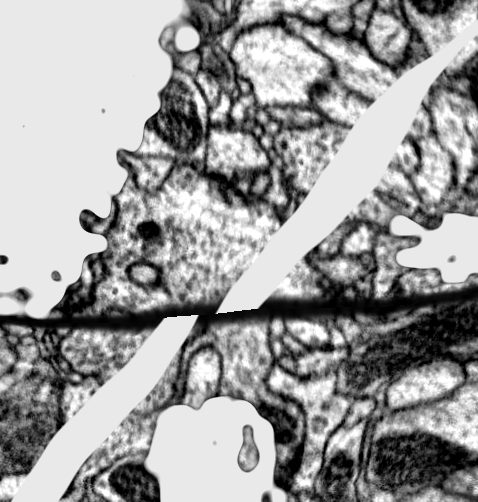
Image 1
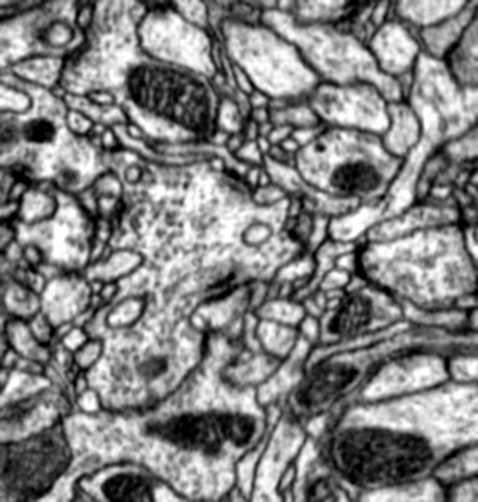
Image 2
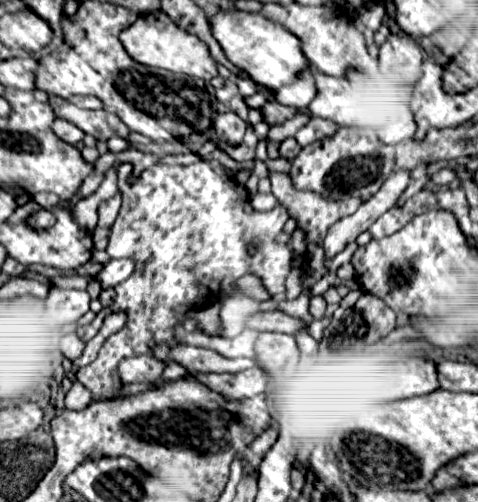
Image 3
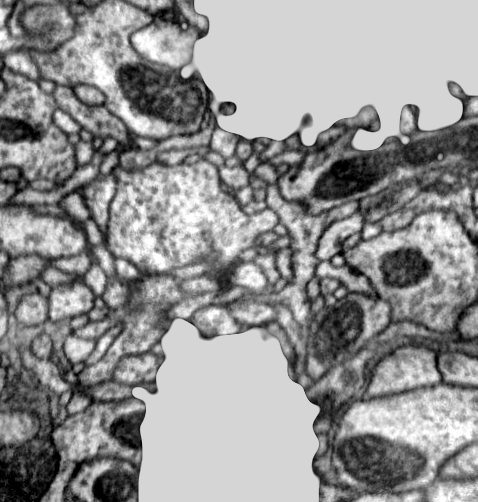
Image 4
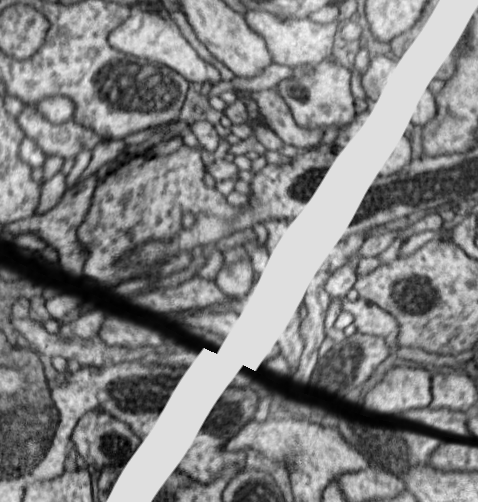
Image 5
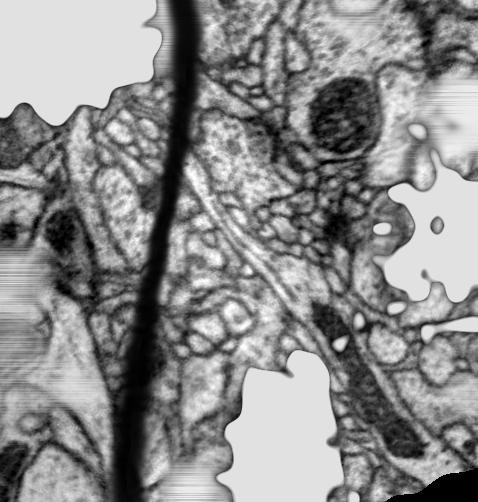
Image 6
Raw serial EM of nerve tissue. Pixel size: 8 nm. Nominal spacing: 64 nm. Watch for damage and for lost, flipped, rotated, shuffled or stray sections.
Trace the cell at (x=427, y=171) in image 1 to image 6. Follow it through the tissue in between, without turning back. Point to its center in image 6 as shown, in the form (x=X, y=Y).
(x=386, y=348)

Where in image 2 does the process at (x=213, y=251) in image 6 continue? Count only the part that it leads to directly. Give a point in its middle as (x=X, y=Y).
(x=258, y=298)

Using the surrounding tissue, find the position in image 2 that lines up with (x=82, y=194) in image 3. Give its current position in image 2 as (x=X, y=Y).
(x=84, y=182)

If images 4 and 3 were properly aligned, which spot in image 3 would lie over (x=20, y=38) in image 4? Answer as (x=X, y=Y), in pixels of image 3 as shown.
(x=4, y=48)

